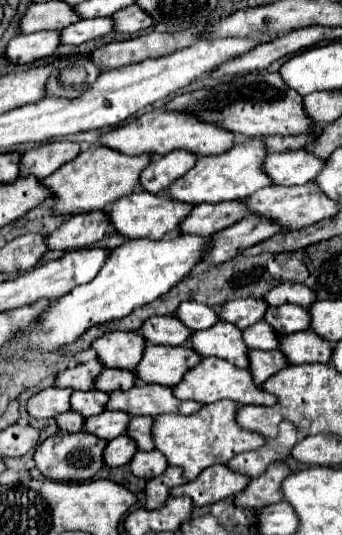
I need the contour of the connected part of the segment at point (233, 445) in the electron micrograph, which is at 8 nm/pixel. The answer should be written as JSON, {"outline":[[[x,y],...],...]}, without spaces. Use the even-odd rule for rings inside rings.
{"outline":[[[216,401],[210,405],[204,405],[204,409],[188,417],[186,415],[156,417],[154,427],[152,427],[156,449],[166,455],[168,465],[182,467],[184,477],[188,481],[196,479],[206,467],[214,463],[228,463],[238,453],[260,449],[266,443],[266,439],[258,433],[242,429],[236,423],[238,407],[240,405],[236,401]]]}

